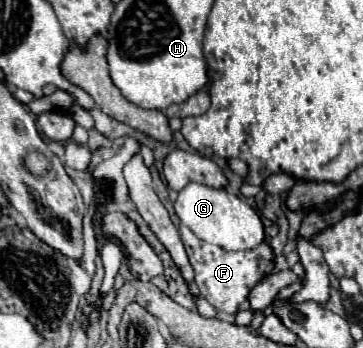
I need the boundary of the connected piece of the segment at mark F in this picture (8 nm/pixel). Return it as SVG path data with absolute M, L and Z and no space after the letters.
M183 224L179 226L179 232L181 232L181 240L185 244L189 262L195 270L195 284L199 288L199 294L221 312L235 314L239 304L247 298L247 292L261 280L261 274L265 274L273 268L273 252L267 242L263 242L263 244L259 244L259 248L253 248L247 252L227 252L219 246L199 240Z

